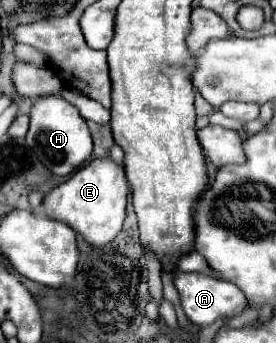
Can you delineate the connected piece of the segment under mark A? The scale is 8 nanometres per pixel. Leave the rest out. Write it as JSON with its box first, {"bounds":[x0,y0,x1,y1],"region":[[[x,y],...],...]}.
{"bounds":[173,273,245,327],"region":[[[177,273],[175,279],[173,279],[173,285],[175,289],[179,291],[179,301],[181,301],[181,307],[187,315],[187,319],[199,327],[207,327],[211,325],[217,317],[221,315],[227,315],[227,317],[235,317],[239,315],[243,309],[245,309],[245,295],[243,291],[239,291],[237,285],[229,283],[229,281],[219,281],[219,279],[213,279],[205,273]]]}

